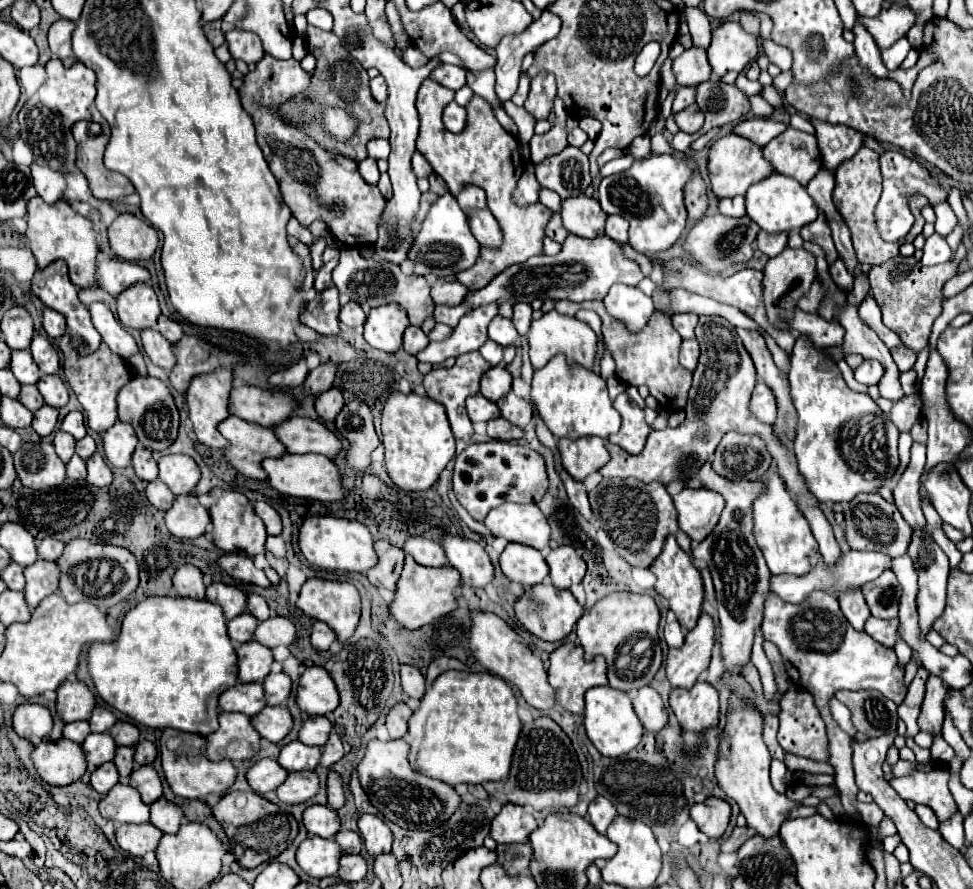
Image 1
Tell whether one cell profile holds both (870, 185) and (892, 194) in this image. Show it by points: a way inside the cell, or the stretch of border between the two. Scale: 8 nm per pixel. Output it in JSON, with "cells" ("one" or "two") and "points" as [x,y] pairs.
{"cells":"two","points":[[880,153],[878,159],[882,174],[882,194],[876,207],[876,219],[881,237],[886,242],[898,242],[908,234],[910,226]]}

